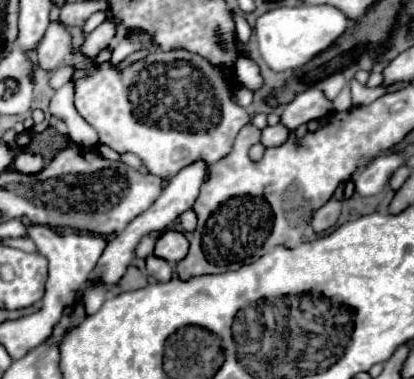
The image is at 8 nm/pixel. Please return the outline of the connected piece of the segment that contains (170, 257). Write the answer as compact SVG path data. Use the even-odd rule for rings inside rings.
M168 230L158 238L154 254L158 258L164 258L164 260L176 264L178 260L182 260L188 254L188 240L186 240L184 234Z

